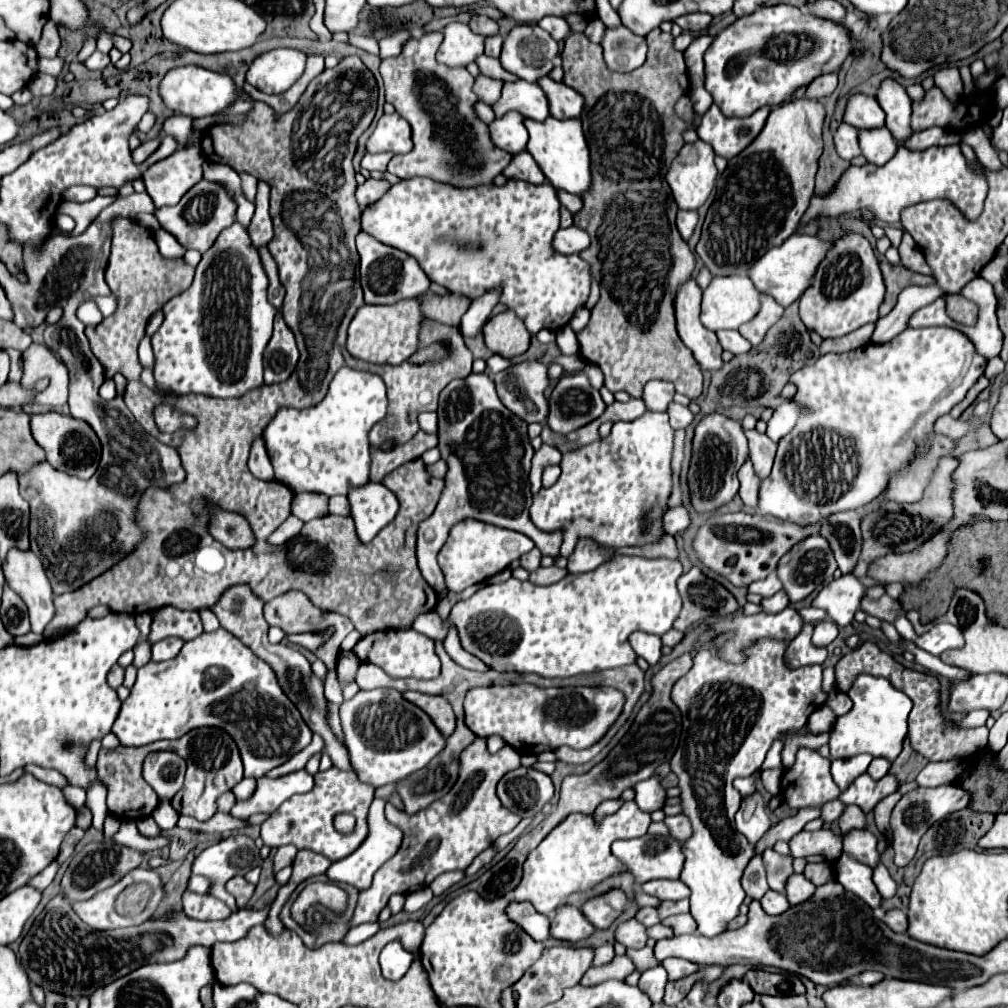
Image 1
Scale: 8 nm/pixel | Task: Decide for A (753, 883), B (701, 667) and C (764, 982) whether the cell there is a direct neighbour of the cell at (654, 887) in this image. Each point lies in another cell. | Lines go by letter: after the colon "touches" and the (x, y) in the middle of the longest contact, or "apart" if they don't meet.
A: apart
B: touches (686, 886)
C: apart

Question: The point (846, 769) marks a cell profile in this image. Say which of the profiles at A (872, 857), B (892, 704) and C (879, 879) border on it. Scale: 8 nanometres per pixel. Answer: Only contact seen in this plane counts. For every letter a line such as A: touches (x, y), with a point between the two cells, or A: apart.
A: apart
B: touches (854, 755)
C: apart

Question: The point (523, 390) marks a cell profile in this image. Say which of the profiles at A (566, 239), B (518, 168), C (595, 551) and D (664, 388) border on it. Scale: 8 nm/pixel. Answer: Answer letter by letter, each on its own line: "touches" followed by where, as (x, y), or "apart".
A: apart
B: apart
C: apart
D: apart

